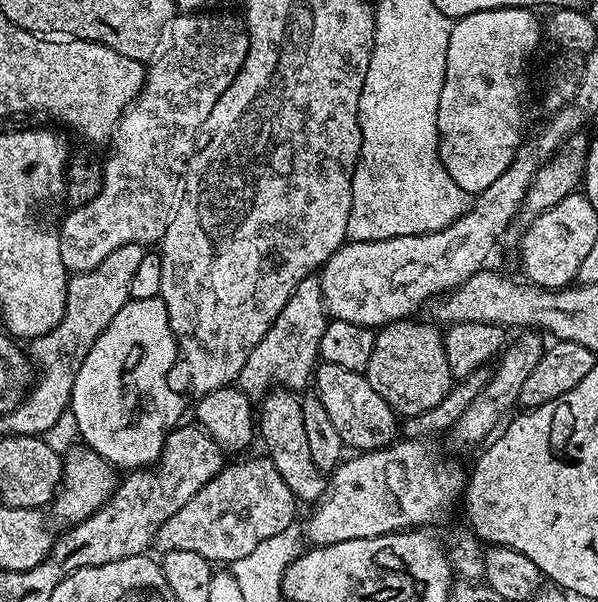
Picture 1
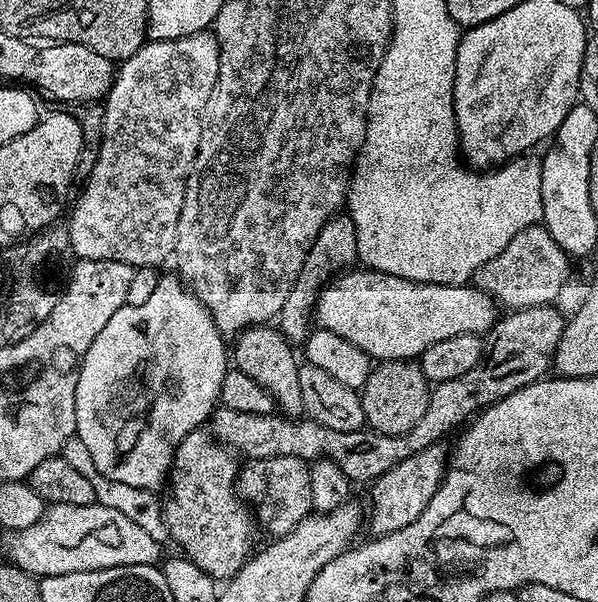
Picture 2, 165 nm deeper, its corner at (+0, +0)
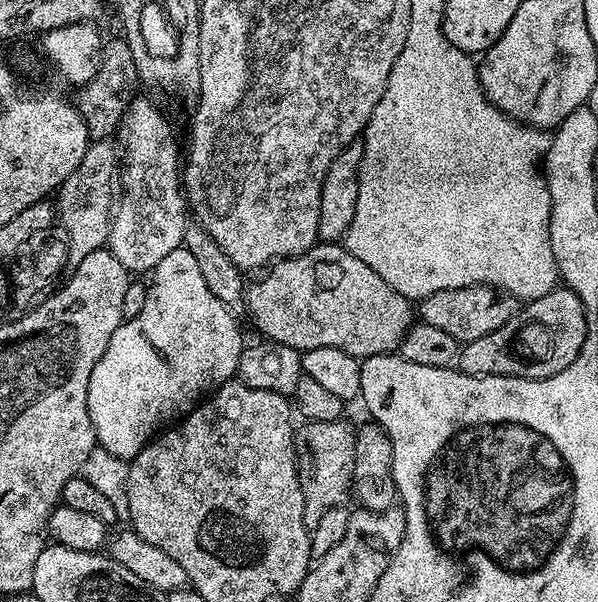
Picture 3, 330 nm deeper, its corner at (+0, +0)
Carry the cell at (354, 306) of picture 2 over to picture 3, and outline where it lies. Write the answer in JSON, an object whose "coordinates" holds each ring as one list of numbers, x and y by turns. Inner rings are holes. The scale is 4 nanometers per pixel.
{"coordinates":[[317,242,301,256,277,260,263,275,264,274,265,276,262,277,261,280,256,280,253,284,251,282,247,285,246,312,252,315,252,320,256,323,257,330,264,335,261,337,263,337,265,341,273,344,285,344,291,348,297,348,301,353,306,350,314,350,318,346,334,346,334,350,346,350,346,354,357,358,383,356,385,354,395,353,397,349,399,349,402,338,414,323,413,301,402,294,398,294,398,290,394,290,381,276,374,274,374,270,370,270,370,266,366,266,366,262,362,262,362,258,354,258,354,254,350,254,347,248,336,242]]}

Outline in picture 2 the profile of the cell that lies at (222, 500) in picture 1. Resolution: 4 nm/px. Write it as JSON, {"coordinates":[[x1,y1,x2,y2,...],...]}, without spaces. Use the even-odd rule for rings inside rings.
{"coordinates":[[271,456,245,465,238,472,238,491,254,509,255,519,260,519,273,532,273,537,279,538,294,530,294,526,313,511,309,465,305,461,293,456]]}

